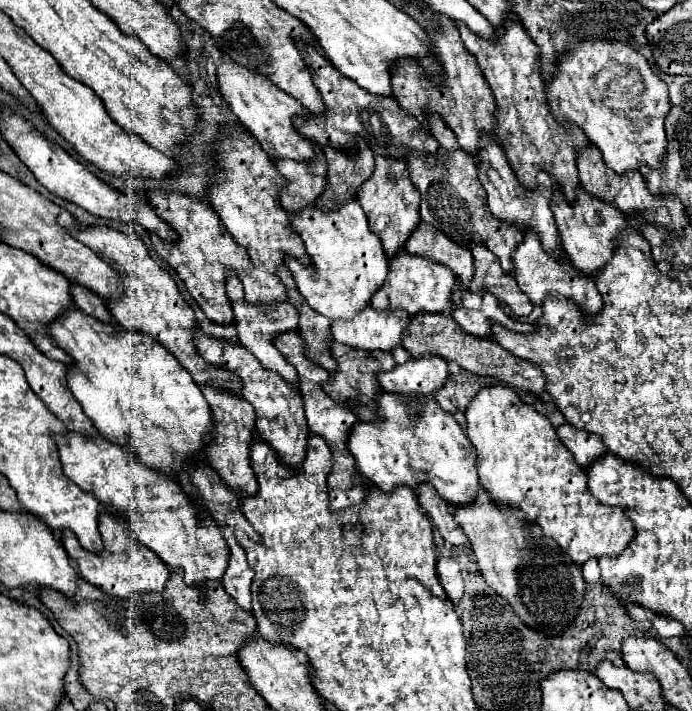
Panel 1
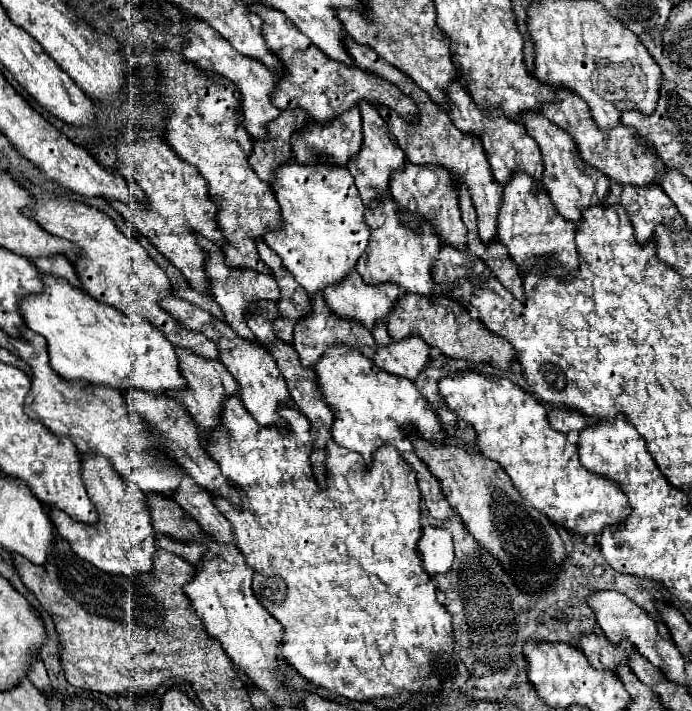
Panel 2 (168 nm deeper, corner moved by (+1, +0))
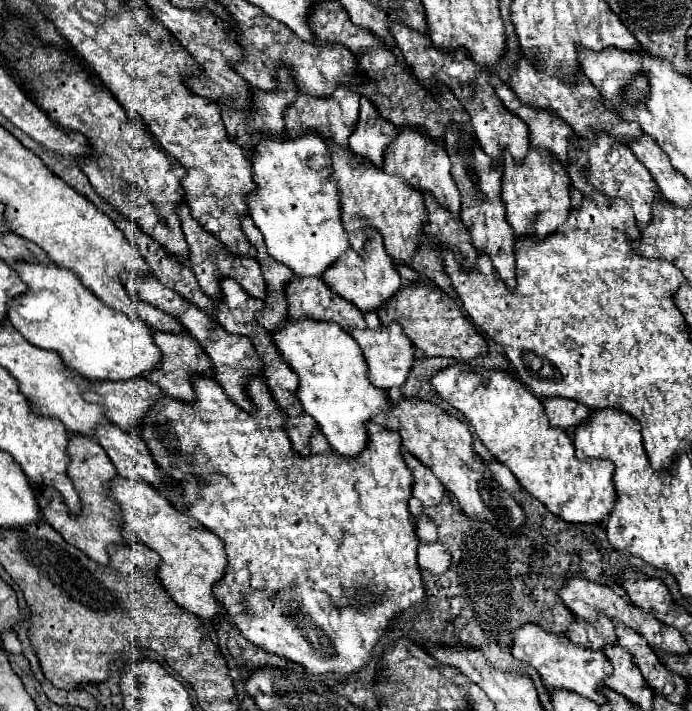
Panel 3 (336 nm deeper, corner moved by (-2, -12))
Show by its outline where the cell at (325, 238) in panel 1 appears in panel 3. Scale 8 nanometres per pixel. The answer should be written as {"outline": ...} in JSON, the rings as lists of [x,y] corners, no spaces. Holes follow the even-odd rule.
{"outline":[[[306,130],[296,138],[262,136],[250,152],[256,192],[246,196],[248,214],[262,230],[268,254],[286,264],[296,276],[322,276],[350,248],[340,220],[340,194],[328,182],[330,152],[322,136]]]}

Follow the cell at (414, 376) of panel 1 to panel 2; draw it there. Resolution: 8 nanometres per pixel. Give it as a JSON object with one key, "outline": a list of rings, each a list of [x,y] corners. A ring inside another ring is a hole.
{"outline":[[[409,336],[401,342],[391,342],[385,348],[369,350],[361,348],[365,356],[373,360],[373,364],[393,376],[401,376],[407,380],[415,380],[429,364],[429,346],[419,336]]]}

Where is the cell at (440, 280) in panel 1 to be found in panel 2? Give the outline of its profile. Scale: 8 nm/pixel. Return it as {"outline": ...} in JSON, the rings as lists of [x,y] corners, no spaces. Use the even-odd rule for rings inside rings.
{"outline":[[[391,196],[383,204],[371,204],[371,208],[367,208],[367,226],[371,228],[371,240],[367,254],[363,254],[357,268],[363,282],[371,286],[393,282],[405,292],[431,296],[435,292],[433,264],[441,250],[441,242],[431,232],[431,226],[423,226],[419,232],[403,226],[399,222],[397,206]]]}

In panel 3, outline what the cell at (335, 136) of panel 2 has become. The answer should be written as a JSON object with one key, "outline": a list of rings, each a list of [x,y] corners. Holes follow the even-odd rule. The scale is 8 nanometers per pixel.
{"outline":[[[336,90],[328,98],[314,98],[314,96],[300,94],[284,112],[286,132],[294,138],[304,130],[314,128],[324,138],[334,140],[336,144],[348,146],[348,136],[352,134],[352,130],[358,122],[358,102],[360,102],[360,94],[356,94],[352,90]]]}

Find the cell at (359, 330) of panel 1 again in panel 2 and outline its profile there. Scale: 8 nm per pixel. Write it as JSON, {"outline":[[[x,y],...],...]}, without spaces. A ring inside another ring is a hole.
{"outline":[[[351,272],[351,276],[347,276],[343,280],[343,284],[335,284],[335,286],[327,288],[327,292],[323,292],[323,298],[325,298],[327,308],[335,316],[339,316],[341,320],[355,320],[371,332],[379,322],[387,322],[391,310],[395,308],[395,304],[399,300],[399,294],[401,294],[401,288],[397,284],[369,286],[369,284],[363,284],[363,280],[357,272]]]}

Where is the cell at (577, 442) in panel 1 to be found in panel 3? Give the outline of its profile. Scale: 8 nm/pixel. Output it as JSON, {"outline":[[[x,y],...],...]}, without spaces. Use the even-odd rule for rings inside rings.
{"outline":[[[546,398],[544,400],[546,416],[554,428],[576,428],[578,424],[586,422],[590,416],[590,408],[584,404],[578,404],[576,400],[566,398]]]}

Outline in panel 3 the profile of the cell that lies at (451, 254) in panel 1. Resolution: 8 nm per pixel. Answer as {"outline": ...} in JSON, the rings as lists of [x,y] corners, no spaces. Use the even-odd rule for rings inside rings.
{"outline":[[[416,126],[398,128],[396,140],[384,152],[384,170],[388,174],[402,176],[414,188],[430,190],[442,206],[446,206],[458,214],[460,212],[460,194],[458,194],[458,188],[450,176],[450,166],[452,166],[450,156],[446,152],[444,144],[440,140],[426,138],[426,134],[420,132],[420,128],[416,128]]]}

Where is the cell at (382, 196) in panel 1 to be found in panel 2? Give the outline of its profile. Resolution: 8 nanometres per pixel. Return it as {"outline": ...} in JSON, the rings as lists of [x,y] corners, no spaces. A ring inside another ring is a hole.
{"outline":[[[361,104],[361,116],[363,116],[363,146],[361,152],[347,164],[347,170],[351,172],[351,176],[355,178],[355,184],[359,188],[361,200],[365,204],[379,204],[379,200],[383,200],[383,196],[389,194],[389,182],[391,182],[391,174],[405,168],[405,152],[399,148],[397,140],[393,138],[393,134],[387,128],[387,122],[379,116],[377,108],[373,108],[371,104]]]}

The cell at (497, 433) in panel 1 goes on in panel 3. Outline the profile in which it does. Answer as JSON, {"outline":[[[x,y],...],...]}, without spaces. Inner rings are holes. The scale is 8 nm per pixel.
{"outline":[[[458,362],[454,366],[440,370],[436,376],[432,376],[430,384],[438,396],[442,396],[452,408],[456,408],[460,414],[466,416],[468,424],[474,428],[476,436],[484,442],[484,446],[492,452],[492,456],[500,460],[502,464],[506,464],[516,476],[516,480],[520,482],[520,486],[528,494],[538,498],[542,504],[546,504],[546,508],[552,514],[564,518],[566,522],[584,522],[584,524],[596,522],[598,524],[612,512],[614,500],[616,500],[614,482],[612,482],[614,464],[602,458],[578,460],[574,454],[572,438],[562,428],[550,426],[542,402],[512,374],[504,370],[486,370],[478,374],[478,372],[472,372],[468,366],[464,366],[464,362]]]}

